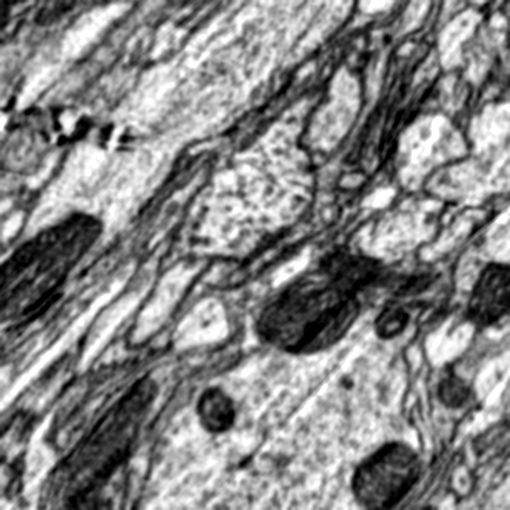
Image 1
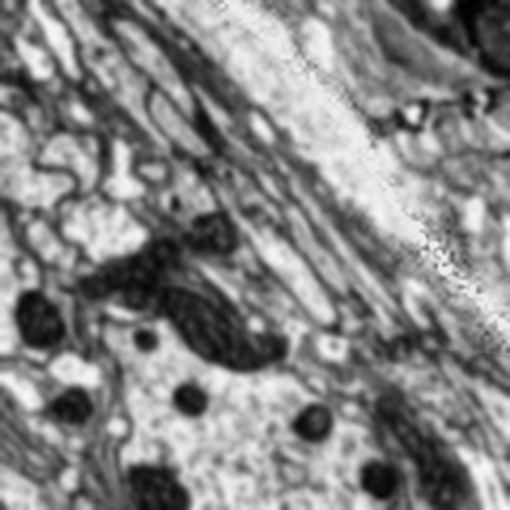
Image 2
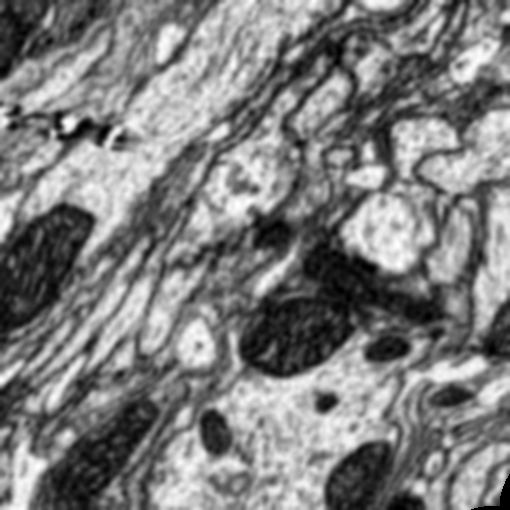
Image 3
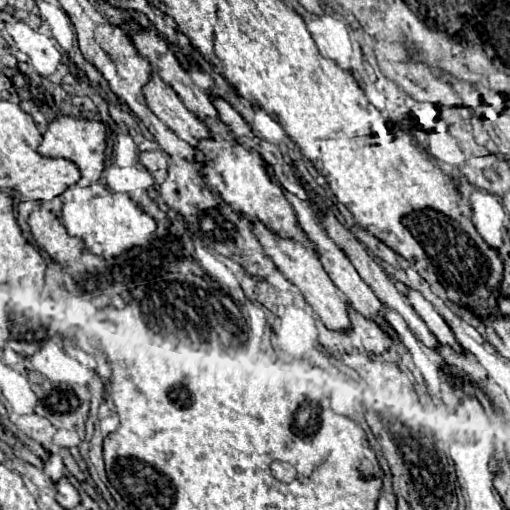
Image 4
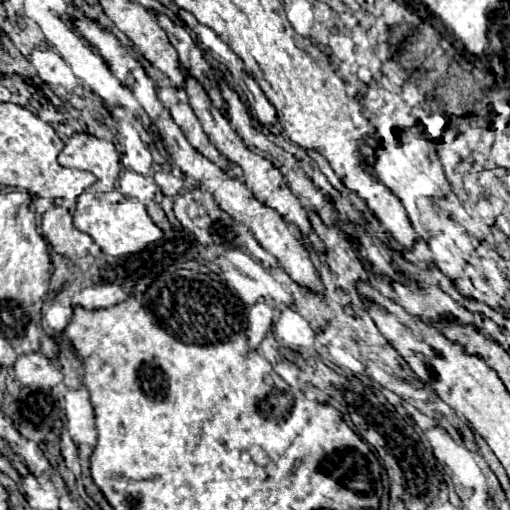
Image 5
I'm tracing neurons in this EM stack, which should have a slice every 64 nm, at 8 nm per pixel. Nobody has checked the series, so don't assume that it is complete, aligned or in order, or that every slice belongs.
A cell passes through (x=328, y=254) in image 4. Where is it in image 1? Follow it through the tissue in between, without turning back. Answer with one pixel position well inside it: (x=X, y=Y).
(x=105, y=327)

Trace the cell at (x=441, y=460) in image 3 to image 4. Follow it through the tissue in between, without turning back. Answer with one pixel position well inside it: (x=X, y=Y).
(x=68, y=497)

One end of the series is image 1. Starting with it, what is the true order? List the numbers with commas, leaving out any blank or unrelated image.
1, 3, 4, 2, 5

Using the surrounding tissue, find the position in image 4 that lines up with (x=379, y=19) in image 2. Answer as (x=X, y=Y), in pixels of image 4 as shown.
(x=392, y=23)

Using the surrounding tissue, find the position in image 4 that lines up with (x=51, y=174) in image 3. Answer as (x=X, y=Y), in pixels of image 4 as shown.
(x=439, y=171)

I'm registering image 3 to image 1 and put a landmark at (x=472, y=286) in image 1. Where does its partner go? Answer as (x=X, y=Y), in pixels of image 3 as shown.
(x=489, y=322)

